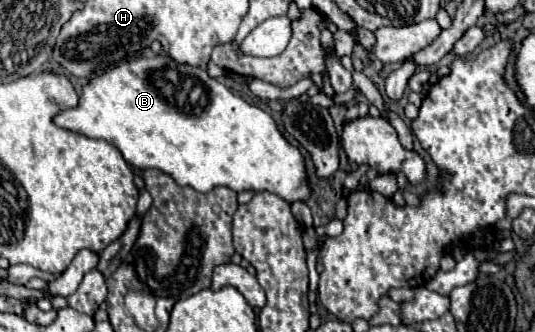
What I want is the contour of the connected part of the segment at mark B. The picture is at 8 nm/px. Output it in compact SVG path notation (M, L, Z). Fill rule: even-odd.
M167 54L125 60L101 74L95 74L83 88L79 106L55 116L55 124L87 138L105 140L123 154L127 164L143 170L161 170L179 186L191 186L197 192L211 192L217 186L225 186L235 192L273 192L289 204L307 202L311 196L303 154L287 142L279 132L277 122L267 112L235 96L205 70L177 64Z

